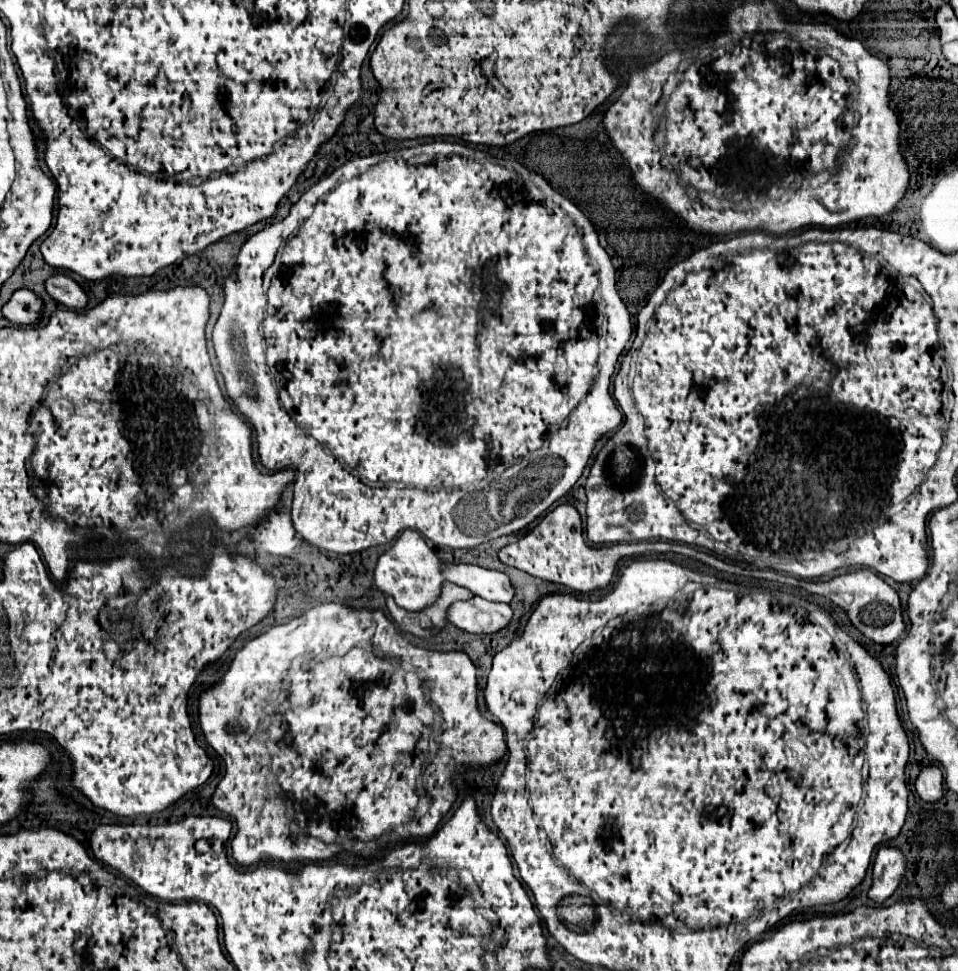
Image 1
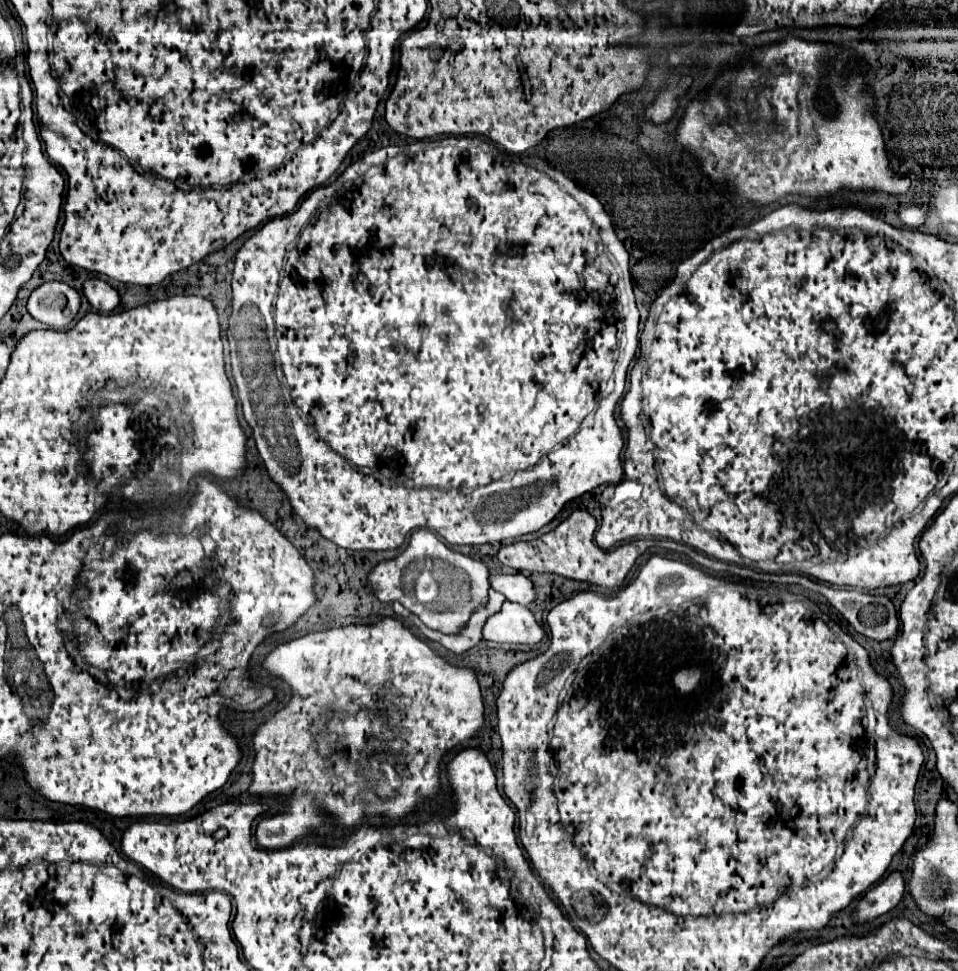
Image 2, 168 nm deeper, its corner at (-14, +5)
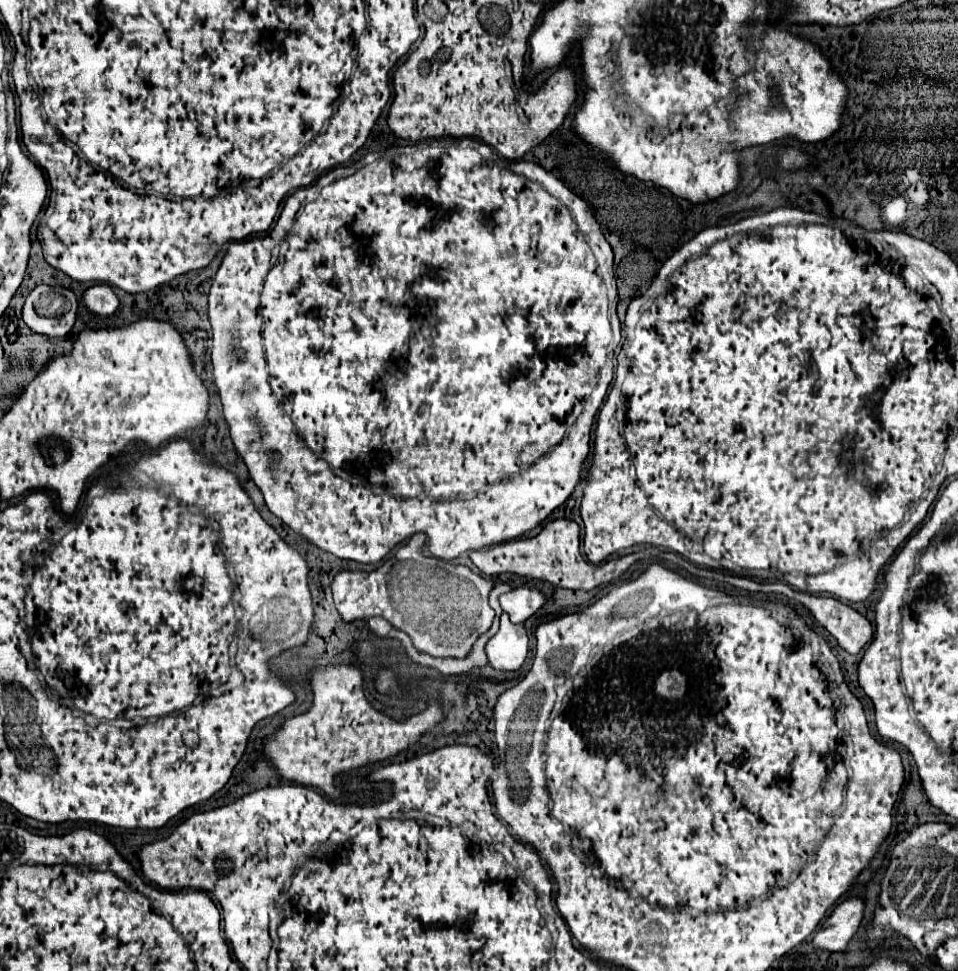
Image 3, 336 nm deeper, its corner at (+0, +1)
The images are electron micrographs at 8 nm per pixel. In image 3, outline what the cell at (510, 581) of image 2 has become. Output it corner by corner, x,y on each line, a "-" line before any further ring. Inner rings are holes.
516,588
500,596
502,610
510,616
514,624
526,622
530,616
534,616
544,606
544,602
546,602
544,594
534,588

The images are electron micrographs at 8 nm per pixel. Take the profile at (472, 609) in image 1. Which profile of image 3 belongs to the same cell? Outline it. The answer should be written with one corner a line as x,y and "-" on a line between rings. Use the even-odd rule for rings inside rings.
506,614
500,618
498,634
486,644
492,668
500,672
518,672
528,656
528,636
524,624
512,624

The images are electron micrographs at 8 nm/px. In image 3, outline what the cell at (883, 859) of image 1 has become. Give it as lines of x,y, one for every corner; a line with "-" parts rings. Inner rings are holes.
860,898
844,900
820,926
820,932
814,936
814,946
828,952
842,952
860,928
862,916
864,902

